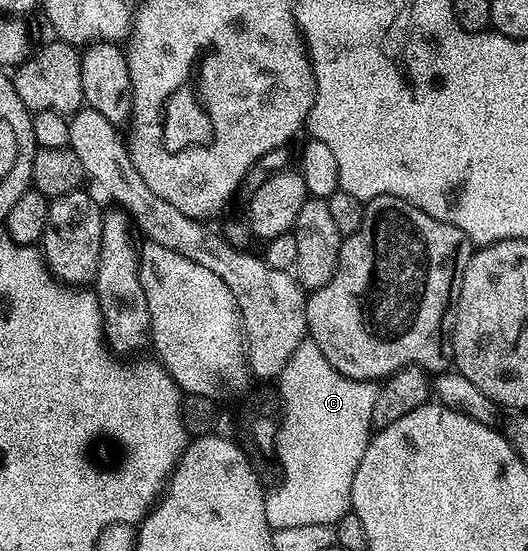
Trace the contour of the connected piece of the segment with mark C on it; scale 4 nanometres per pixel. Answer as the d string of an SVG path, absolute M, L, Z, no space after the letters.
M308 339L302 341L282 373L285 374L288 416L283 422L284 433L281 433L281 457L284 458L284 464L280 472L286 482L277 497L266 496L267 523L272 530L311 524L336 526L337 520L350 512L353 504L351 483L355 479L355 471L359 471L359 459L363 459L363 451L367 451L369 438L375 429L373 408L378 386L371 381L344 377L339 370L331 367L331 363L327 363L317 344Z

